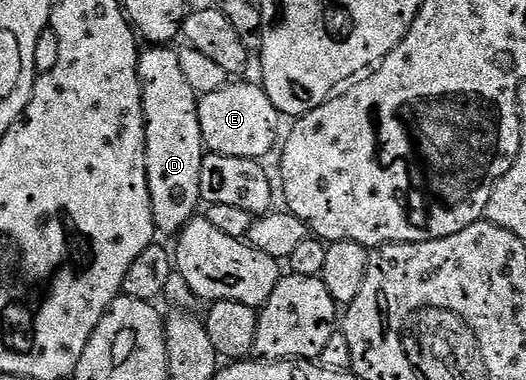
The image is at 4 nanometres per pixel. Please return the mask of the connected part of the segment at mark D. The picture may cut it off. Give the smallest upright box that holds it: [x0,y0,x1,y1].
[138,45,204,237]

